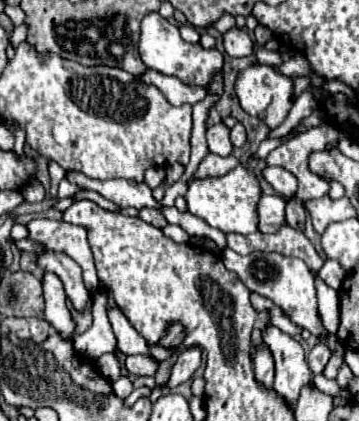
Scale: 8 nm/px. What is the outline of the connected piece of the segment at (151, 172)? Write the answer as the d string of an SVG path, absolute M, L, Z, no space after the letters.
M148 168L144 182L154 190L156 186L160 186L164 182L164 176L166 176L166 170L164 168Z

